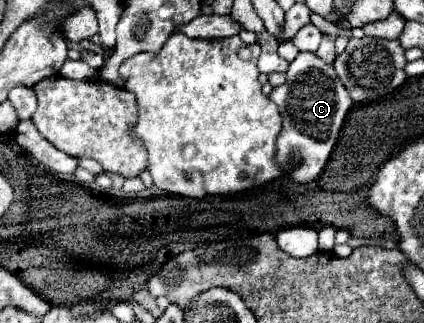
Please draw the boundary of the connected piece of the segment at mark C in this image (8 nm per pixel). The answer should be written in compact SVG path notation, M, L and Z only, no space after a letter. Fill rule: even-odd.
M298 53L286 75L286 83L276 87L268 97L278 105L282 117L282 131L276 137L274 159L292 181L310 183L320 175L331 156L346 113L354 107L354 101L350 99L342 81L336 77L334 67L324 63L314 53Z

